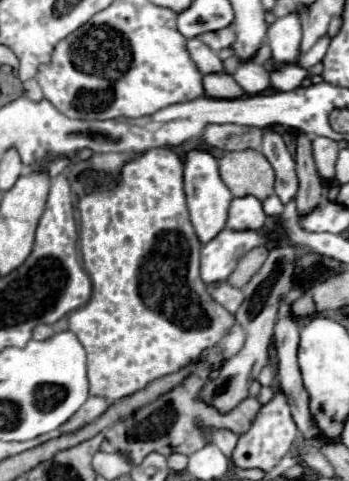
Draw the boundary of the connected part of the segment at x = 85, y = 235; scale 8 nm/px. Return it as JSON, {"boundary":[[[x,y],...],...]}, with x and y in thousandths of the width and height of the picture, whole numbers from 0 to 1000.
{"boundary":[[[427,310],[427,314],[404,318],[398,326],[387,326],[381,335],[364,335],[347,347],[347,360],[341,360],[341,385],[330,393],[318,393],[318,397],[255,401],[255,405],[232,410],[226,414],[226,443],[232,443],[232,489],[226,489],[226,497],[232,497],[238,559],[261,576],[266,609],[261,609],[261,622],[238,634],[238,642],[226,638],[198,655],[198,684],[221,696],[221,705],[232,709],[232,717],[249,730],[255,821],[301,825],[307,834],[335,834],[347,825],[364,825],[364,821],[387,817],[387,813],[404,813],[438,788],[501,775],[519,763],[564,751],[582,730],[593,730],[593,726],[616,721],[622,713],[633,713],[633,705],[656,692],[656,684],[679,667],[673,667],[668,651],[656,651],[639,634],[628,634],[622,626],[610,626],[610,617],[599,617],[599,601],[582,593],[582,584],[570,576],[570,518],[576,518],[576,505],[570,505],[570,497],[564,497],[564,489],[553,480],[553,468],[542,459],[536,422],[530,422],[530,351],[524,351],[524,335],[507,326],[507,318],[496,310]]]}

